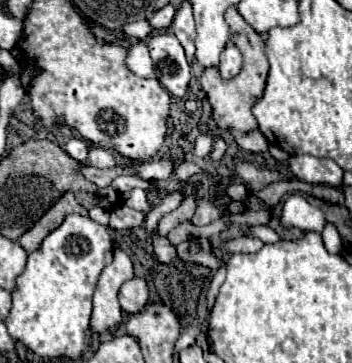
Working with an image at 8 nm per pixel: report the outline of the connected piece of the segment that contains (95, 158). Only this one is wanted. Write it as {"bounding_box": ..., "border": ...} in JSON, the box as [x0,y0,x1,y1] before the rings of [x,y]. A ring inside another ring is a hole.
{"bounding_box":[89,146,115,168],"border":[[[93,146],[89,150],[89,164],[95,166],[95,168],[113,168],[115,166],[115,156],[113,156],[111,150]]]}

